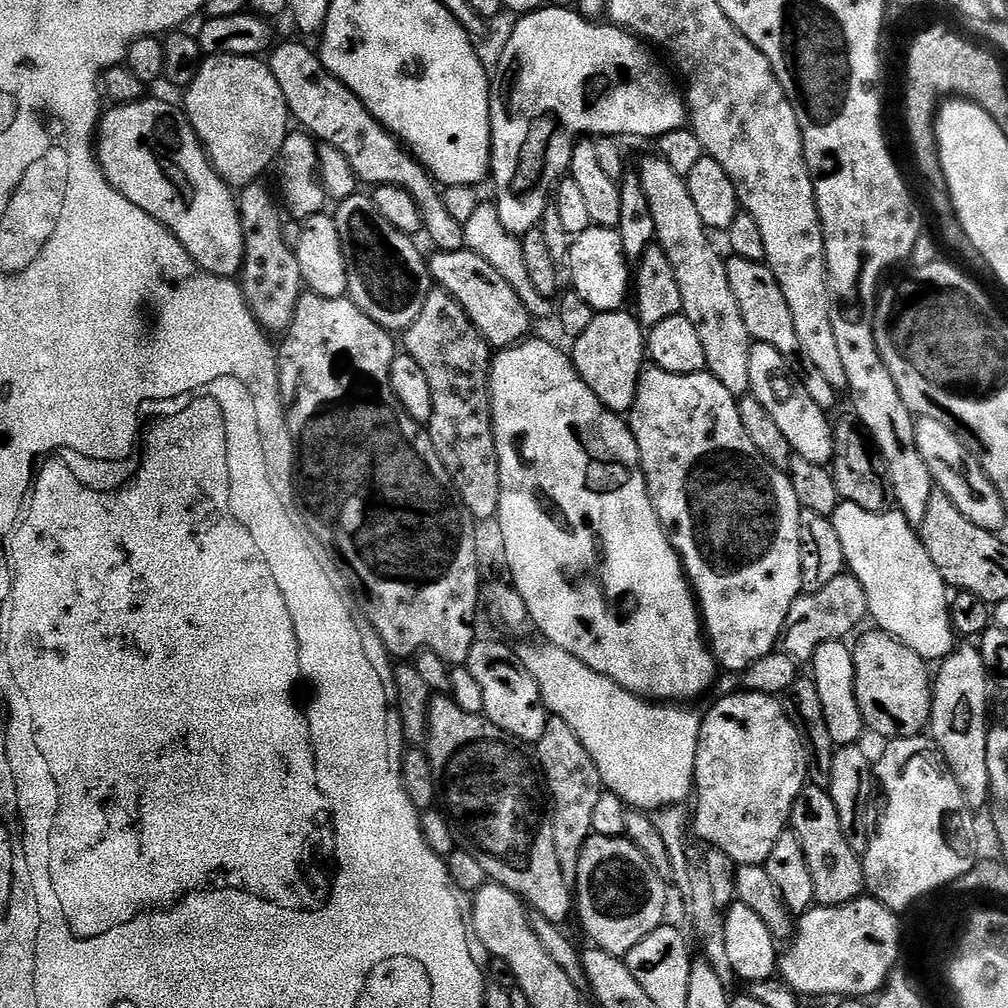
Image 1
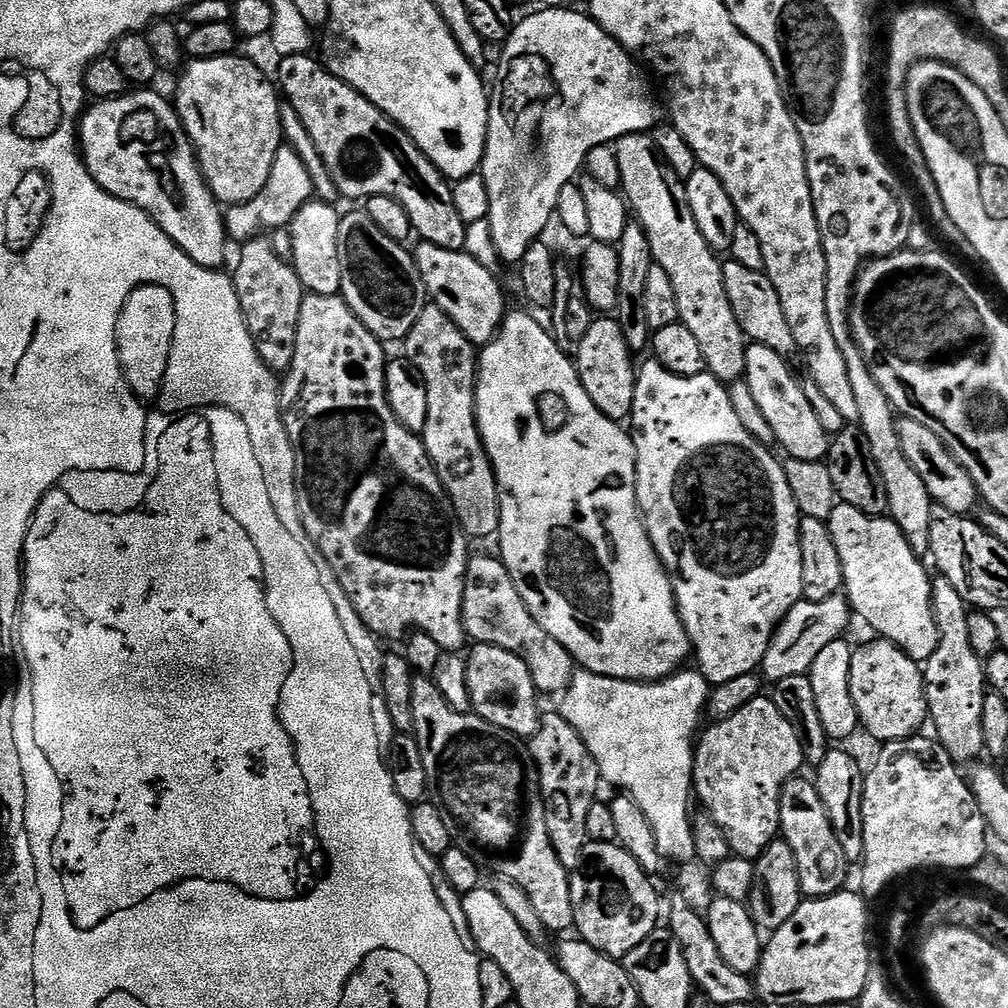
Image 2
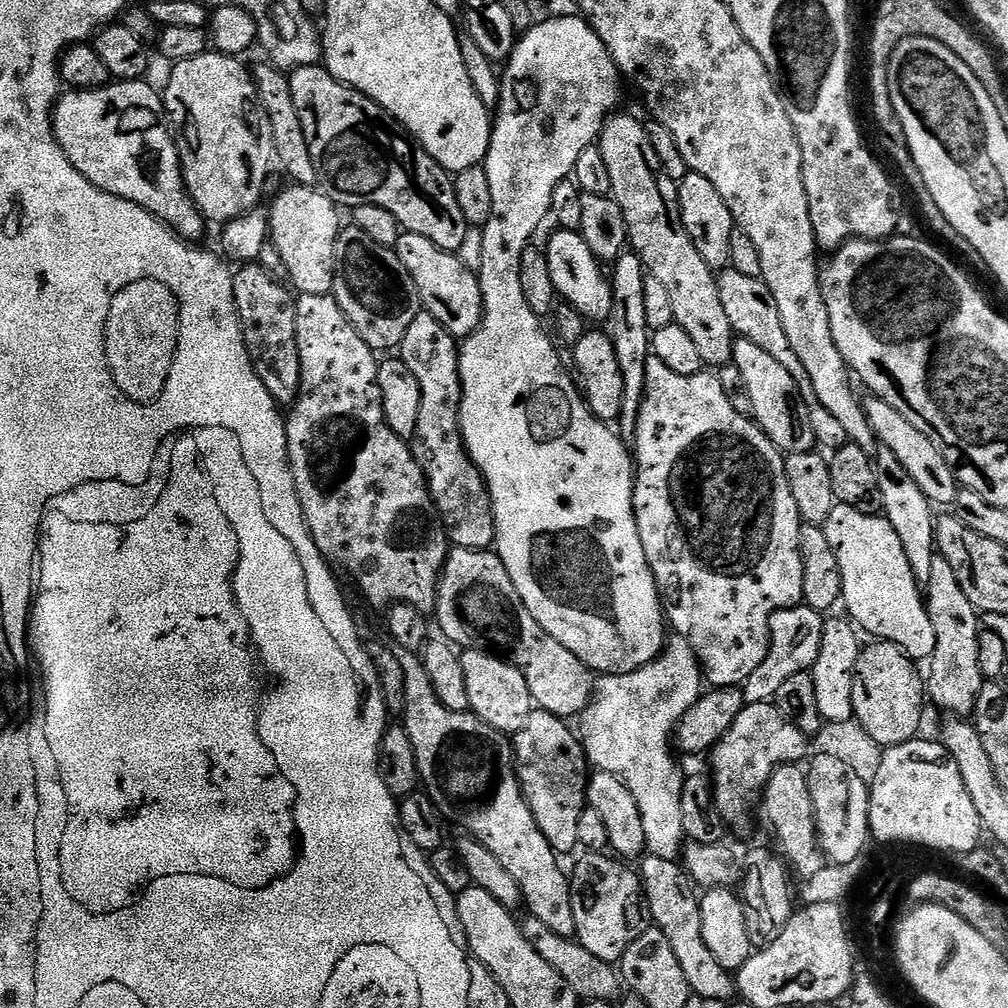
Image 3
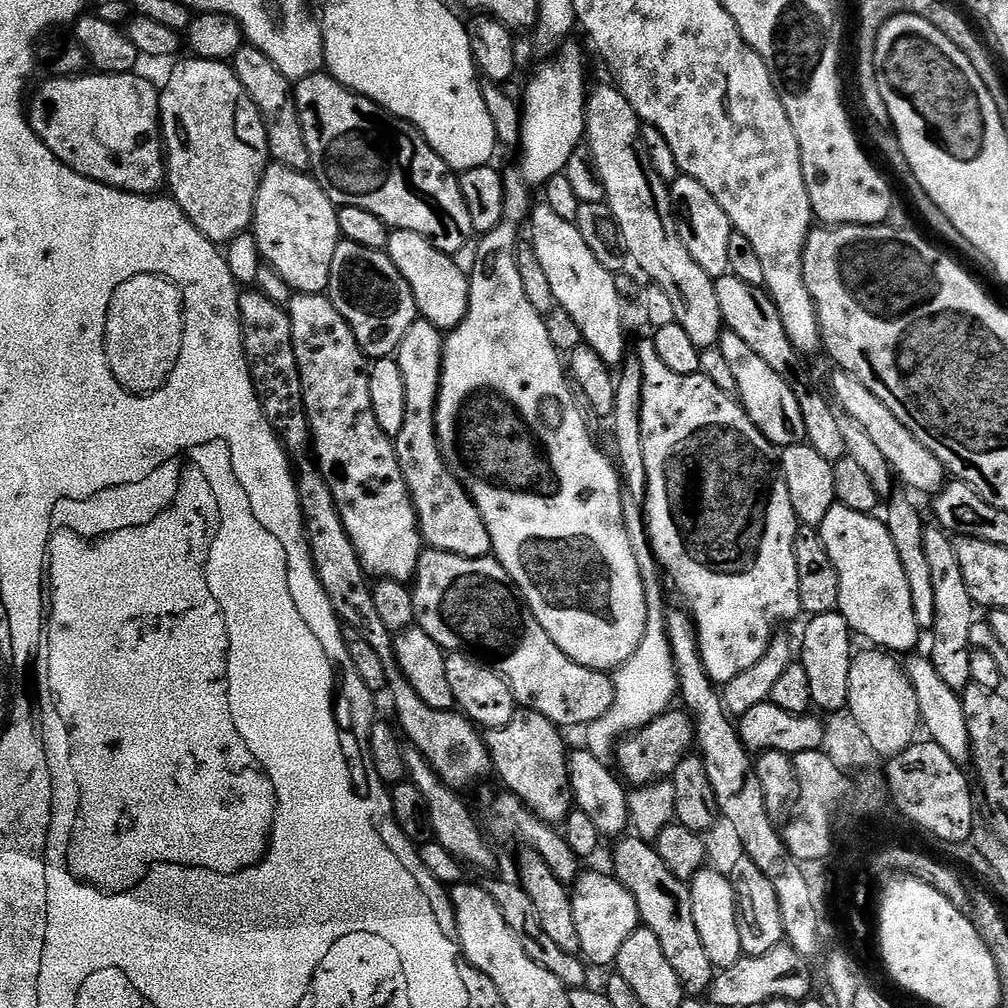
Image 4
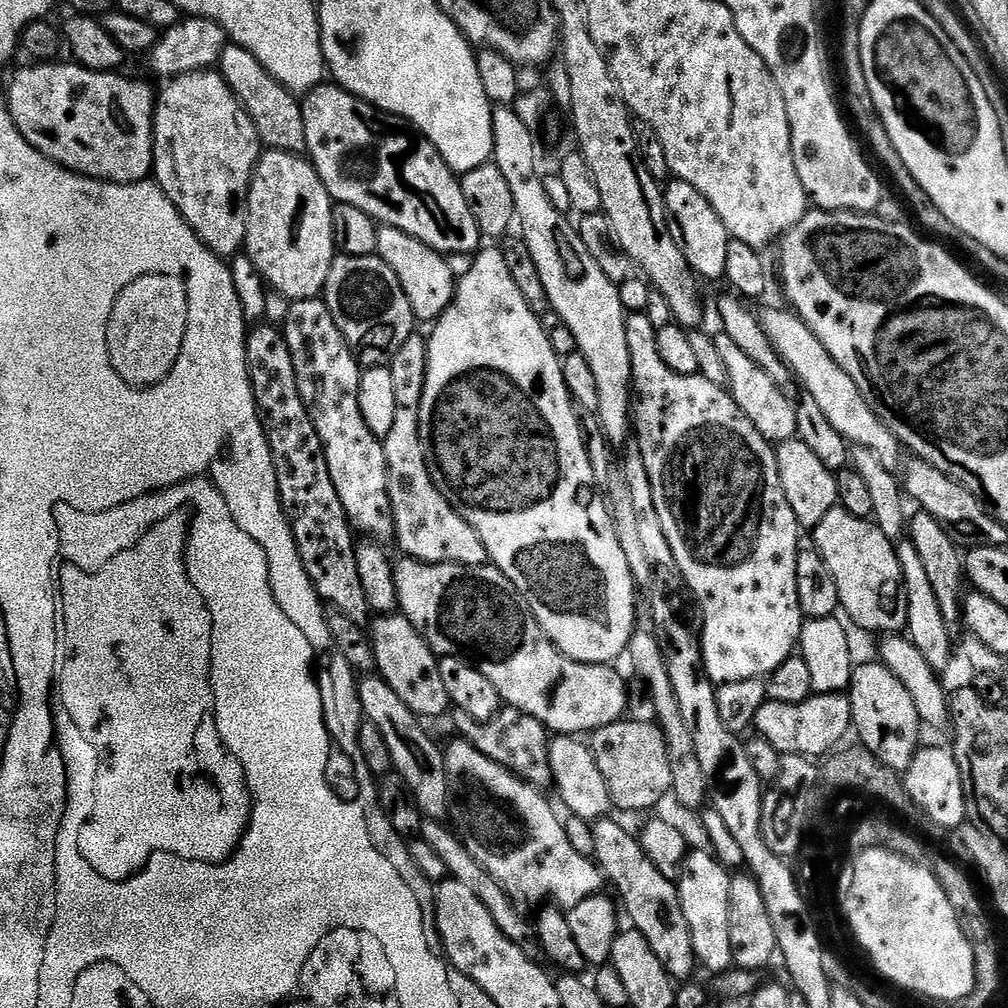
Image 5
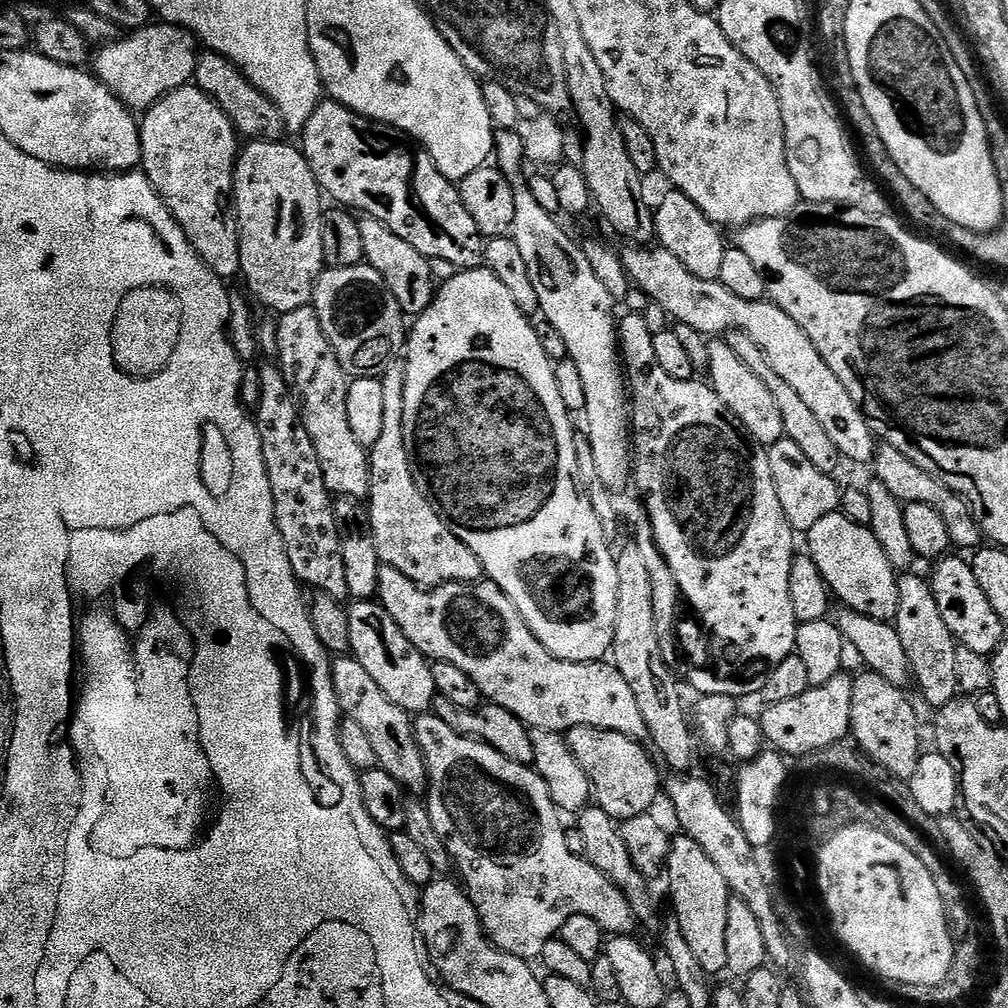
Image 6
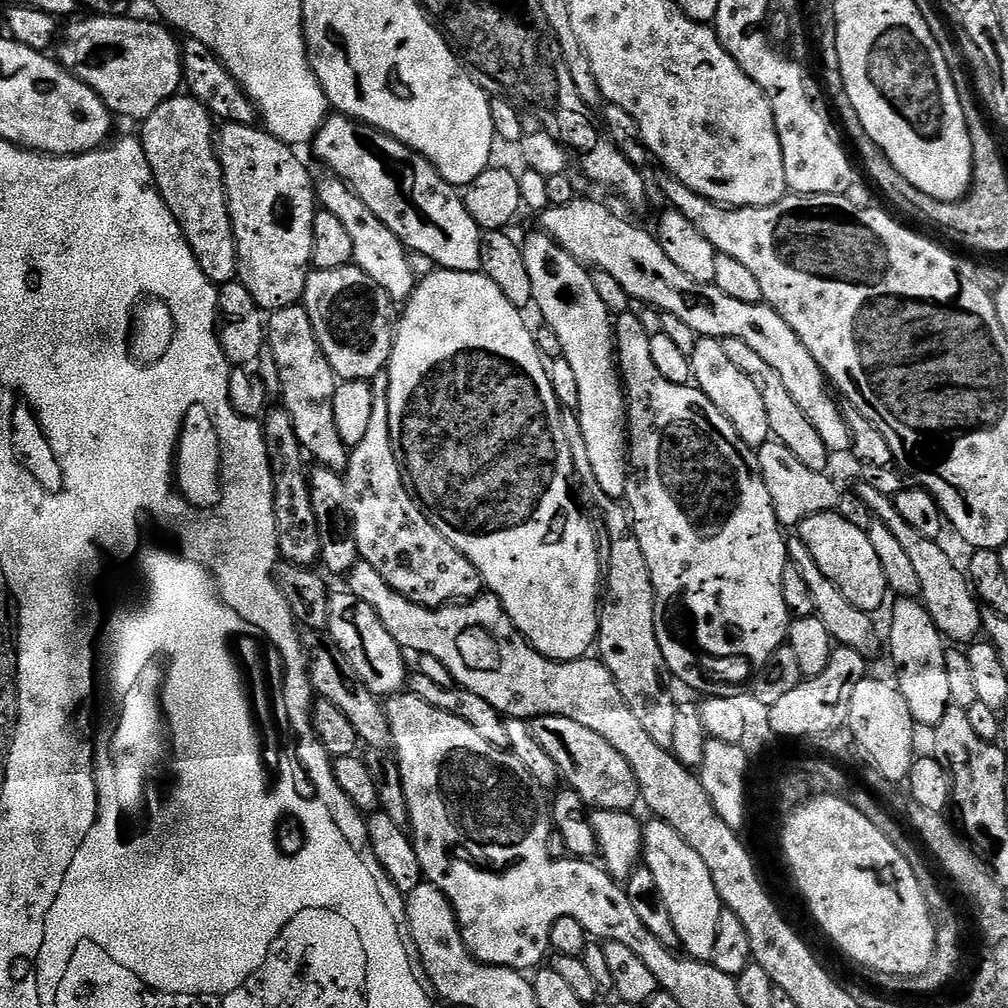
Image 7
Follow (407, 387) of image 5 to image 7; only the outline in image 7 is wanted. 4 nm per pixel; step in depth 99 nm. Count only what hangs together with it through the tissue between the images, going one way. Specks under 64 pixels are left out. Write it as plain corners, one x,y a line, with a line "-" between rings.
377,378
371,386
374,414
370,416
370,430
351,449
346,469
350,523
360,560
374,566
395,592
423,608
435,610
475,600
486,588
480,571
442,538
404,475
392,440
387,379

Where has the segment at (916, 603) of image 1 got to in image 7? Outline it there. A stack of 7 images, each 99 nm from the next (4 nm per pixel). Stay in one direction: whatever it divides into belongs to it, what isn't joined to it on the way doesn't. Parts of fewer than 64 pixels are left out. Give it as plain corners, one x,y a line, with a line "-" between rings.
833,510
806,518
799,526
798,535
806,542
818,570
822,570
822,574
826,574
826,578
830,578
830,582
834,582
858,610
876,614
884,599
890,596
890,589
868,533
858,530
858,526
846,522
839,511

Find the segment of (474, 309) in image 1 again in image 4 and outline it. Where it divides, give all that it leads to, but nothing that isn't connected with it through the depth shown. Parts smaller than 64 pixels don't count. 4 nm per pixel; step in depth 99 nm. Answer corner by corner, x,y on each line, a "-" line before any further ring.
410,230
389,231
386,251
394,266
398,266
398,274
406,278
414,294
417,313
435,328
451,330
458,327
468,313
469,273
458,270
449,253
438,250
429,240
422,238
422,234
414,234

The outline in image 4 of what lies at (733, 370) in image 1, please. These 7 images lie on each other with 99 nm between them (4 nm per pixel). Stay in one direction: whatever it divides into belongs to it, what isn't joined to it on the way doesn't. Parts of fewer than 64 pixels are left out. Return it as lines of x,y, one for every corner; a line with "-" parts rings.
611,83
608,84
600,84
596,89
593,87
587,93
584,118
586,147
590,153
595,173
604,187
604,200
620,227
620,238
624,241
624,251
630,257
631,263
633,260
649,276
647,279
651,283
666,290
666,294
674,306
675,324
682,326
682,330
686,330
686,335
694,341
694,346
698,346
702,350
715,348
720,343
720,334
724,328
724,319
718,310
715,279
710,274
706,274
706,270
702,270
702,266
698,266
698,262
694,262
694,258
690,258
690,250
686,250
686,246
682,246
682,238
678,238
676,219
672,216
669,185
665,184
662,178
658,178
640,137
642,127
640,116
634,110
634,106
630,106
630,102
626,102
619,87
613,86

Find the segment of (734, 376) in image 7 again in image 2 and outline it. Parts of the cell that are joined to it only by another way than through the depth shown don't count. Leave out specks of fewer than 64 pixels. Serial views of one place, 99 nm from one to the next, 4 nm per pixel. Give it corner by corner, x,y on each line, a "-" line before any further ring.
749,343
744,379
763,416
770,422
770,430
774,430
776,444
784,447
791,459
823,461
828,454
830,434
822,422
818,422
818,414
814,414
814,406
810,406
810,398
806,398
804,393
804,384
788,373
788,364
784,360
787,359
781,353
770,350
770,346

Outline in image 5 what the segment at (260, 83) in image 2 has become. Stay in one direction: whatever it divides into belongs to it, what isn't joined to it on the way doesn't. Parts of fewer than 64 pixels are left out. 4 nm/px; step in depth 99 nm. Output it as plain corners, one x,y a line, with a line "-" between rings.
219,71
188,72
167,81
154,100
152,171
155,183
174,202
182,218
215,256
232,258
244,247
248,225
248,187
262,155
254,122

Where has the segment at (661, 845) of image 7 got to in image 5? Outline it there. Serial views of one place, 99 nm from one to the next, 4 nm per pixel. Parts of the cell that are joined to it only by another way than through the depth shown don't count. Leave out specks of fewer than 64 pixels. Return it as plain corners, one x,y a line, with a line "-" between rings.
689,851
684,869
678,881
682,914
686,914
686,926
690,926
690,938
694,942
693,954
701,969
723,974
733,967
730,946
730,882
729,869
716,859
711,851

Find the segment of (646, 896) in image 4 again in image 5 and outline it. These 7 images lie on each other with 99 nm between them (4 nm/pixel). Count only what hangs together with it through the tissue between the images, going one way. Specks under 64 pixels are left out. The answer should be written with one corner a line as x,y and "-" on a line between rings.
605,818
602,820
597,820
592,824
592,829
594,830
594,850
596,851
594,860
598,865
601,872
604,873
604,879
609,885
612,884
616,887
616,892
620,895
619,903
622,905
624,903
624,908
628,911
628,916
632,919
631,927
642,934
642,938
646,938
646,942
650,942
650,950
654,950
654,954
658,954
658,962
662,962
662,966
666,966
666,970
671,974
673,981
676,982
688,982
693,979
692,976
695,972
698,972
698,965
696,963
696,955
693,954
694,942
690,938
690,926
686,926
686,914
682,914
682,902
680,901
680,890
677,881
671,880
670,878
664,877
660,871
658,871
658,866
654,866
654,862
650,862
650,858
646,858
646,850
642,850
639,839
635,835
632,836
619,824
618,821
612,820
613,818

